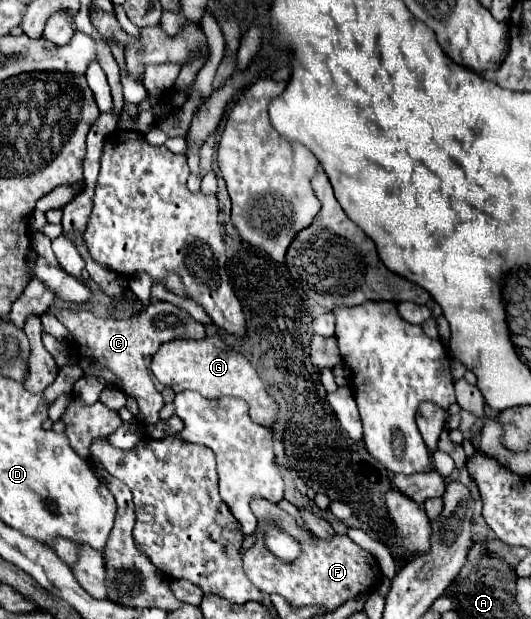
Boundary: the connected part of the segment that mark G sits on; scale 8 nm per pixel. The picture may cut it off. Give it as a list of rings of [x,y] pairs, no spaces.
[[[206,336],[202,340],[172,340],[168,344],[162,344],[152,358],[150,370],[160,384],[172,388],[174,392],[194,390],[204,398],[242,398],[248,402],[250,418],[256,424],[266,428],[272,428],[276,424],[276,400],[268,394],[268,388],[258,376],[258,370],[244,354],[232,350],[218,336]]]

